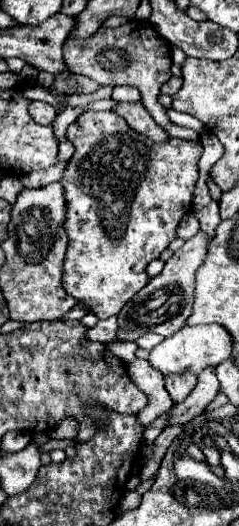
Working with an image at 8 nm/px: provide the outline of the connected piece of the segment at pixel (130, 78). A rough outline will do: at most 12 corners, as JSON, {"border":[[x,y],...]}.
{"border":[[151,22],[101,26],[69,36],[63,58],[73,74],[135,86],[153,120],[173,138],[157,100],[171,78],[171,44]]}

